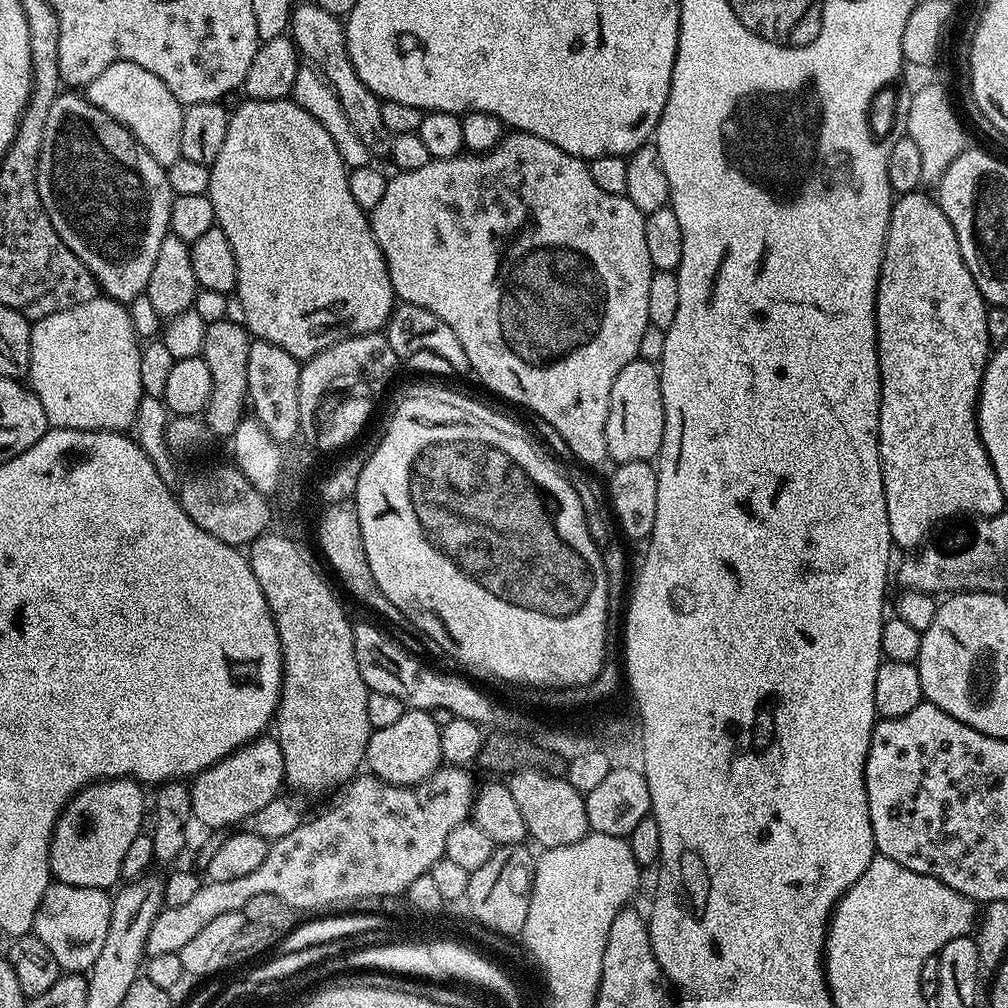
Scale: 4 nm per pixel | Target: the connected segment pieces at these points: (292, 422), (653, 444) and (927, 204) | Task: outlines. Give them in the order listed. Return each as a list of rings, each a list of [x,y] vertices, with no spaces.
[[[252,340],[250,358],[246,366],[248,383],[248,404],[254,419],[277,440],[287,445],[287,440],[300,436],[300,411],[298,410],[298,382],[300,381],[301,361],[296,360],[286,350],[265,340]]]
[[[635,359],[622,366],[622,374],[610,386],[610,406],[606,414],[608,460],[616,464],[652,462],[660,455],[664,437],[664,407],[660,389],[660,370],[653,361]]]
[[[917,190],[917,191],[914,191],[914,192],[906,192],[906,193],[903,193],[903,195],[901,195],[901,196],[900,196],[900,197],[899,197],[899,199],[897,199],[897,200],[896,200],[896,201],[895,201],[895,203],[893,203],[893,206],[892,206],[892,213],[891,213],[891,214],[890,214],[890,222],[889,222],[889,223],[888,223],[888,237],[887,237],[887,238],[886,238],[886,242],[885,242],[885,243],[884,243],[884,257],[883,257],[883,258],[882,258],[882,270],[881,270],[881,271],[880,271],[880,281],[879,281],[879,282],[878,282],[878,286],[877,286],[877,287],[876,287],[876,353],[877,353],[877,354],[878,354],[878,362],[879,362],[879,363],[880,363],[880,465],[881,465],[881,466],[882,466],[882,478],[883,478],[883,479],[884,479],[884,489],[885,489],[885,490],[886,490],[886,514],[887,514],[887,515],[888,515],[888,517],[889,517],[889,518],[890,518],[890,534],[891,534],[891,535],[892,535],[892,542],[893,542],[893,545],[895,545],[895,547],[896,547],[896,548],[897,548],[897,549],[900,549],[900,548],[908,548],[908,549],[904,549],[904,550],[912,550],[912,549],[915,549],[915,548],[916,548],[916,547],[917,547],[917,545],[919,545],[919,544],[920,544],[920,543],[921,543],[921,541],[923,541],[923,540],[924,540],[924,539],[925,539],[925,537],[927,537],[927,536],[928,536],[928,535],[929,535],[929,533],[931,533],[931,532],[932,532],[932,531],[933,531],[933,529],[935,529],[935,528],[932,528],[932,527],[934,527],[934,526],[935,526],[935,524],[940,524],[940,523],[941,523],[941,524],[940,524],[940,525],[943,525],[943,524],[944,524],[944,523],[945,523],[945,522],[948,522],[948,521],[944,521],[944,522],[943,522],[943,520],[948,520],[948,519],[950,519],[950,518],[951,518],[951,516],[960,516],[960,517],[956,517],[956,518],[975,518],[975,517],[978,517],[978,516],[996,516],[996,515],[998,515],[998,514],[999,514],[999,513],[1000,513],[1000,512],[1002,512],[1002,511],[1005,511],[1005,508],[1006,508],[1006,498],[1005,498],[1005,497],[1004,497],[1004,495],[1003,495],[1003,494],[1002,494],[1002,486],[998,486],[998,474],[994,474],[994,466],[993,466],[993,465],[992,465],[992,463],[991,463],[991,462],[990,462],[990,458],[989,458],[989,457],[988,457],[988,455],[987,455],[987,454],[986,454],[986,450],[985,450],[985,449],[984,449],[984,443],[983,443],[983,442],[982,442],[982,438],[981,438],[981,437],[980,437],[980,431],[979,431],[979,430],[978,430],[978,426],[977,426],[977,425],[976,425],[976,406],[977,406],[977,403],[978,403],[978,401],[979,401],[979,398],[980,398],[980,380],[981,380],[981,379],[982,379],[982,377],[983,377],[983,376],[984,376],[984,367],[986,367],[986,366],[987,366],[987,365],[988,365],[988,358],[989,358],[989,355],[990,355],[990,341],[989,341],[989,338],[988,338],[988,331],[987,331],[987,330],[986,330],[986,314],[987,314],[987,313],[988,313],[988,310],[989,310],[989,305],[988,305],[988,304],[987,304],[987,303],[986,303],[986,301],[985,301],[985,299],[984,299],[984,295],[983,295],[983,294],[982,294],[982,293],[981,293],[981,292],[980,292],[980,291],[979,291],[979,290],[978,290],[978,286],[977,286],[977,285],[976,285],[976,283],[975,283],[975,282],[974,282],[974,278],[973,278],[973,277],[972,277],[972,275],[971,275],[971,274],[970,274],[970,270],[969,270],[969,269],[968,269],[968,267],[967,267],[967,266],[966,266],[966,262],[965,262],[965,261],[964,261],[964,259],[963,259],[963,258],[962,258],[962,250],[961,250],[961,249],[960,249],[960,247],[959,247],[959,246],[958,246],[958,238],[957,238],[957,237],[956,237],[956,235],[955,235],[955,234],[954,234],[954,226],[950,226],[950,218],[946,218],[946,214],[945,214],[945,213],[944,213],[944,212],[943,212],[943,210],[942,210],[942,209],[940,209],[940,206],[939,206],[939,203],[937,203],[937,201],[936,201],[936,200],[935,200],[935,199],[933,199],[933,197],[932,197],[932,200],[931,200],[931,198],[930,198],[930,197],[928,197],[928,196],[923,196],[923,194],[922,194],[922,193],[923,193],[923,191],[920,191],[920,190]]]

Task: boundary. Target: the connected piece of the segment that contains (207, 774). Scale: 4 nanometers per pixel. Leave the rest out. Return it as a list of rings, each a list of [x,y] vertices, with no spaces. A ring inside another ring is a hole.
[[[272,734],[257,736],[214,766],[199,772],[191,781],[192,819],[197,825],[212,828],[208,830],[231,829],[281,795],[283,784],[284,763],[279,742]]]

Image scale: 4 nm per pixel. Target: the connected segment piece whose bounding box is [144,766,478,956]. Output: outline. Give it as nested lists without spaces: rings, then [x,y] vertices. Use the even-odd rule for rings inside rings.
[[[441,766],[437,772],[430,774],[430,778],[426,778],[417,784],[407,784],[406,786],[398,786],[397,784],[388,784],[384,780],[379,780],[371,774],[360,774],[355,777],[343,789],[344,797],[337,802],[333,808],[325,810],[321,816],[305,819],[294,830],[290,830],[290,834],[286,834],[286,838],[278,838],[271,841],[268,845],[268,853],[266,859],[262,862],[262,866],[258,866],[250,874],[246,874],[242,878],[233,878],[230,882],[214,882],[208,880],[201,883],[200,889],[185,902],[183,906],[170,906],[160,909],[158,918],[154,918],[154,926],[150,926],[150,934],[146,938],[145,953],[148,956],[157,956],[158,954],[174,954],[180,952],[182,946],[186,946],[186,942],[190,942],[198,935],[198,930],[202,930],[202,926],[208,925],[213,918],[218,918],[221,914],[230,914],[231,912],[243,912],[246,902],[250,902],[250,898],[254,898],[257,894],[274,894],[274,898],[282,898],[284,904],[289,904],[293,910],[300,908],[320,908],[316,910],[328,910],[331,904],[336,904],[339,900],[347,900],[353,902],[358,898],[370,898],[371,895],[376,896],[399,896],[407,893],[410,882],[414,882],[414,878],[419,876],[427,876],[431,873],[432,867],[444,859],[444,851],[446,850],[446,838],[450,834],[450,830],[454,830],[454,826],[465,823],[472,815],[472,801],[476,798],[477,781],[472,781],[472,776],[467,767],[464,766]]]

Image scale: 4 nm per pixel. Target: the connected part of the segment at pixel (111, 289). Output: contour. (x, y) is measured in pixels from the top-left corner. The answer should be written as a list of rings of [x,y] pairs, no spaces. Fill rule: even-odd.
[[[72,90],[61,91],[57,96],[54,106],[50,106],[50,114],[46,118],[46,134],[42,138],[42,150],[36,158],[36,185],[38,186],[38,198],[42,198],[42,206],[54,226],[58,230],[58,238],[74,250],[74,254],[94,274],[96,283],[100,286],[100,291],[107,296],[109,300],[116,300],[125,306],[131,305],[131,300],[136,300],[145,295],[150,282],[150,273],[154,270],[154,262],[158,258],[158,250],[162,246],[162,238],[170,234],[168,223],[170,222],[170,206],[174,195],[165,165],[159,164],[153,156],[148,153],[146,146],[133,138],[131,132],[119,124],[110,114],[98,110],[98,106],[91,104],[87,95],[77,94]]]

